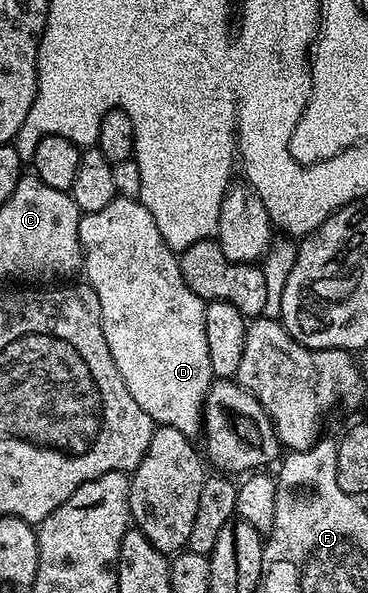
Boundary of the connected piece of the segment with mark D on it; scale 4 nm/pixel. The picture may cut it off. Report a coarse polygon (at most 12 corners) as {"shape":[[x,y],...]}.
{"shape":[[151,211],[82,213],[84,280],[131,399],[196,438],[206,302]]}

